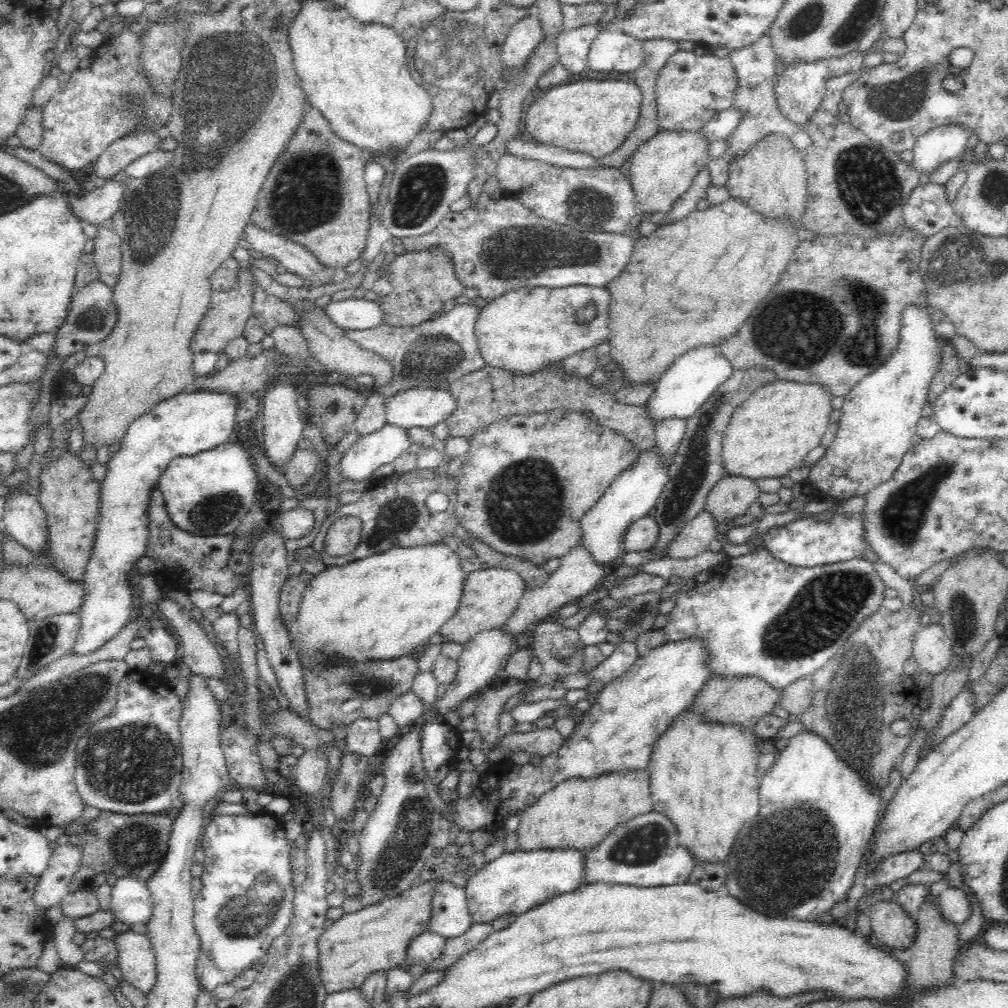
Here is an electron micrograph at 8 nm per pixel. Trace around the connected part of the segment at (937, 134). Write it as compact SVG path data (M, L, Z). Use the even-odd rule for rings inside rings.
M950 124L936 127L921 134L912 148L913 160L911 166L921 175L922 173L931 174L942 166L946 161L953 160L954 157L960 156L966 149L967 140L970 134L968 129L960 125Z

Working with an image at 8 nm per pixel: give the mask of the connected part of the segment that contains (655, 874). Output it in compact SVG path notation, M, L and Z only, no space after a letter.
M646 812L619 824L585 854L585 884L608 883L640 888L670 886L689 881L695 860L679 842L676 825L663 814Z

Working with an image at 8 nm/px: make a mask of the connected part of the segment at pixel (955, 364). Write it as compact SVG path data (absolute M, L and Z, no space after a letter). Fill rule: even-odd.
M940 338L940 344L947 345L942 350L939 372L934 376L930 384L930 392L927 395L928 403L931 404L958 376L964 374L964 372L968 372L972 368L971 364L962 361L960 357L955 355L951 342Z

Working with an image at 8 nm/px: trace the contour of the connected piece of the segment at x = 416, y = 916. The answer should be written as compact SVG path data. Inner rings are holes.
M422 882L400 895L382 899L380 904L362 908L352 914L344 914L339 920L329 922L316 942L319 952L319 977L327 994L360 989L372 972L389 971L406 963L410 940L420 932L429 930L432 896L442 882Z

